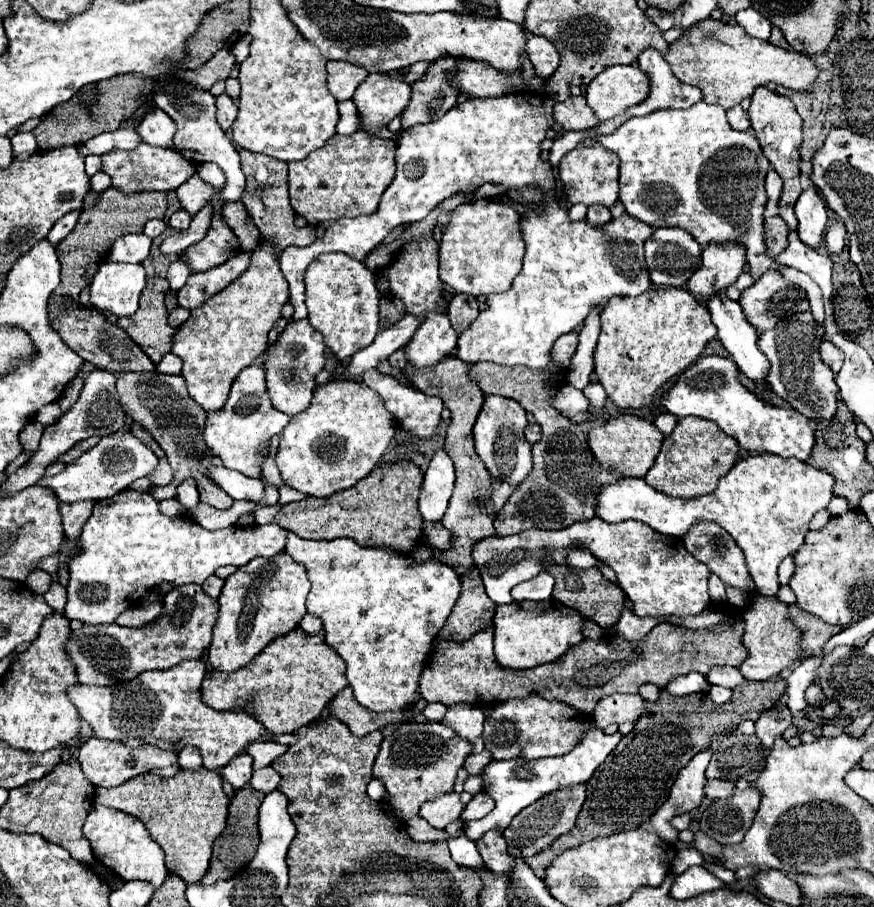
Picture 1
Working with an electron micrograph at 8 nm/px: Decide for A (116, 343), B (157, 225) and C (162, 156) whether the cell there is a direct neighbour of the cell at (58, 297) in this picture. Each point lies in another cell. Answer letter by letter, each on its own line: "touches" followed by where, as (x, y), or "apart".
A: touches (65, 309)
B: touches (148, 220)
C: touches (137, 191)

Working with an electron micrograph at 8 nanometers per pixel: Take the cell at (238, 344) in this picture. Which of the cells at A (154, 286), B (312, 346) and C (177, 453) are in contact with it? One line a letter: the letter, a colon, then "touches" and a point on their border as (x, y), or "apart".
A: touches (172, 339)
B: touches (265, 353)
C: touches (192, 396)

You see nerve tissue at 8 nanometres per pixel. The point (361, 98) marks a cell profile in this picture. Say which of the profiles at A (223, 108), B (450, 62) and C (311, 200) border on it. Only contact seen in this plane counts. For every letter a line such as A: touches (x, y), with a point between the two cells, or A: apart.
A: apart
B: touches (408, 100)
C: touches (367, 131)

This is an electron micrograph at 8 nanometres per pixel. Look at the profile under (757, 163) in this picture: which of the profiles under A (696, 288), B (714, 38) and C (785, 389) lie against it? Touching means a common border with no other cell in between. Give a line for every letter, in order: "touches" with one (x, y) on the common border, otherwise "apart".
A: touches (730, 243)
B: touches (714, 103)
C: touches (814, 318)

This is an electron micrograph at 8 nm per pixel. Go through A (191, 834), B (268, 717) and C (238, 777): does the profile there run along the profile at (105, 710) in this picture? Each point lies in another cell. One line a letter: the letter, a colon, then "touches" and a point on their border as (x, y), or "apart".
A: touches (211, 769)
B: touches (238, 708)
C: touches (232, 758)

